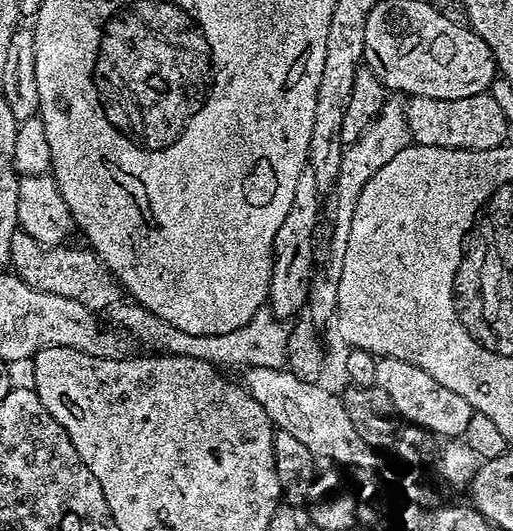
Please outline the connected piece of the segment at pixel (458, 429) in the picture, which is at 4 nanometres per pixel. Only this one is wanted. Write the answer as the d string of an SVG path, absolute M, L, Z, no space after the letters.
M378 358L374 385L388 395L388 400L392 400L394 413L399 419L405 420L409 425L430 430L435 436L446 440L461 439L468 428L468 420L472 420L476 413L468 400L464 400L464 396L456 396L456 392L451 392L449 388L444 388L444 384L432 380L424 368L408 364L408 360Z

